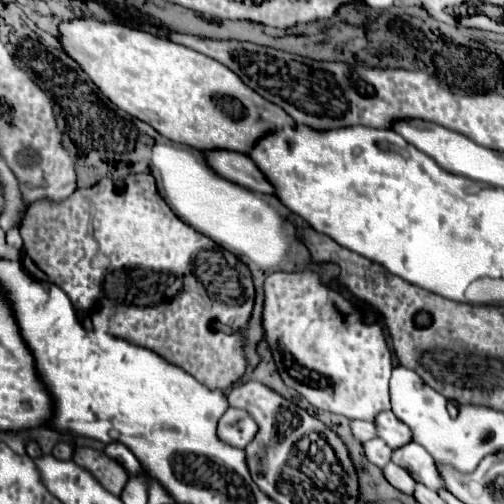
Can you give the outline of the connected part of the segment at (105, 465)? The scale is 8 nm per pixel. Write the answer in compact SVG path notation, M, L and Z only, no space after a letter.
M77 448L73 460L85 468L87 472L93 474L93 478L111 494L121 496L129 476L123 470L121 464L117 464L115 460L107 458L103 452L97 452L93 448Z

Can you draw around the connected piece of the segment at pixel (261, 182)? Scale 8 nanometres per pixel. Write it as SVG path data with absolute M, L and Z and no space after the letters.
M205 152L205 156L219 176L225 176L227 180L233 180L253 192L275 196L273 184L263 176L249 156L237 156L237 152Z

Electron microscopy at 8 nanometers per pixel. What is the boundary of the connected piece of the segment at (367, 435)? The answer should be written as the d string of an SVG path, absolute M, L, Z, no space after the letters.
M353 420L353 422L351 422L351 428L353 428L353 434L357 434L357 438L359 438L361 442L367 442L367 440L371 440L371 438L377 436L375 424L373 424L373 422Z

